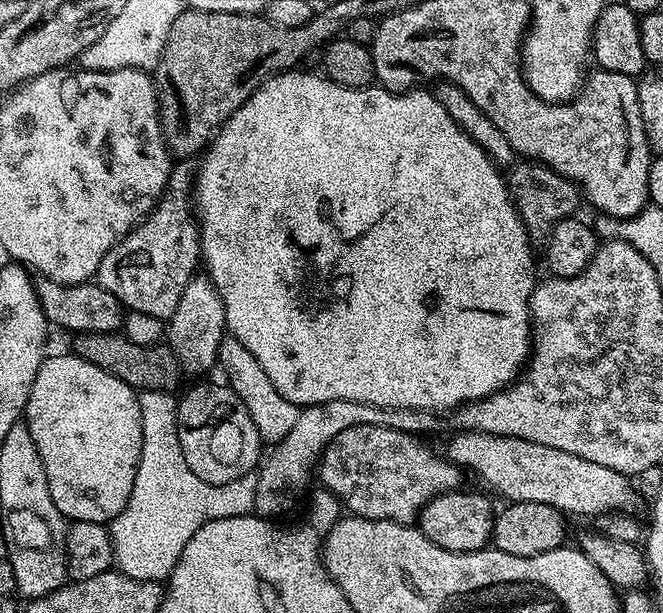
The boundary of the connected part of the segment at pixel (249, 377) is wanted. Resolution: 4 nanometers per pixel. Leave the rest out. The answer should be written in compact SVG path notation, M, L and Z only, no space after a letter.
M226 338L220 343L219 367L229 372L226 377L228 387L236 391L236 396L242 398L250 418L254 418L254 426L258 426L261 441L279 442L294 430L300 417L301 405L291 404L276 388L274 382L266 374L266 370L256 361L254 354L242 346L242 342L235 338Z

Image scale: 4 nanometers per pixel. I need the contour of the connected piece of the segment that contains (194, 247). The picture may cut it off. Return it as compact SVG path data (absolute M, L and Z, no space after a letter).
M174 170L167 180L167 186L158 203L148 217L145 217L139 226L119 240L102 258L98 266L94 280L100 287L106 289L118 302L123 304L128 312L141 312L150 314L154 318L168 322L174 310L178 310L178 302L182 302L182 290L192 281L192 277L197 275L199 265L202 260L200 250L200 230L199 223L194 215L193 196L195 189L196 172L180 172Z

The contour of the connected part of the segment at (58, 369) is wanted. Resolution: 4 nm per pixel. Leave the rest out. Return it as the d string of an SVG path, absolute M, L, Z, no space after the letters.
M49 355L45 359L34 378L24 416L30 438L34 438L34 446L38 446L54 506L58 506L58 510L69 521L107 525L118 514L122 514L134 490L134 474L142 454L140 397L137 389L114 374L86 362L81 356L67 355Z

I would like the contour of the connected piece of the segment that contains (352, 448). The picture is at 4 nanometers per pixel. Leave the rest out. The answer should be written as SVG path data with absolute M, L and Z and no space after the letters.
M359 424L342 430L324 449L318 461L319 483L340 498L340 503L353 516L365 516L371 520L393 520L399 524L412 524L420 511L443 492L455 492L461 487L461 469L443 455L435 456L419 435L383 428L377 424Z

